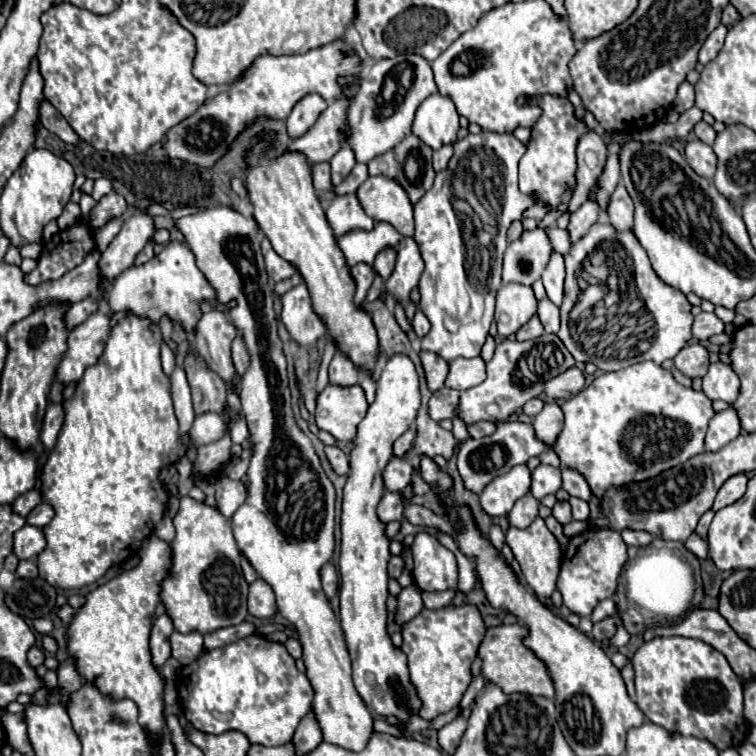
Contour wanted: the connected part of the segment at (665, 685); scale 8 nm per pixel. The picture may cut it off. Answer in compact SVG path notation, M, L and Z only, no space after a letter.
M653 638L635 652L631 662L635 668L635 702L653 724L667 728L671 734L703 738L717 750L739 746L747 738L743 682L719 650L695 638Z

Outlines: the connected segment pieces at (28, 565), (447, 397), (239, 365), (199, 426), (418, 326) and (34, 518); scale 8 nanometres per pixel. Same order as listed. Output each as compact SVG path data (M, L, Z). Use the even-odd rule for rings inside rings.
M21 560L15 574L17 574L19 578L37 578L37 576L39 576L37 562L35 562L35 560Z
M441 388L429 400L429 416L435 422L453 418L453 412L455 412L457 404L459 404L459 392L451 390L451 388Z
M235 338L235 340L233 340L231 352L233 352L235 368L237 368L239 376L243 376L243 372L247 372L247 364L251 364L251 360L249 360L249 356L247 356L247 346L243 344L243 338Z
M201 414L201 416L195 416L191 438L195 446L201 446L201 444L219 440L225 430L227 430L227 424L223 422L221 414Z
M417 310L415 312L415 318L413 318L413 330L415 330L415 334L419 336L419 338L423 338L423 336L427 336L427 332L429 332L429 324L427 324L427 318L425 318L425 314L421 312L421 310Z
M41 502L41 504L39 504L37 508L33 508L31 514L27 516L27 524L33 524L33 526L43 528L43 526L47 526L47 524L53 520L53 516L55 516L55 510L53 510L47 502Z

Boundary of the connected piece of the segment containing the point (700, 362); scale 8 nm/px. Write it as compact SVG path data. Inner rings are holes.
M691 342L673 358L673 364L689 378L703 378L709 368L709 352L699 342Z

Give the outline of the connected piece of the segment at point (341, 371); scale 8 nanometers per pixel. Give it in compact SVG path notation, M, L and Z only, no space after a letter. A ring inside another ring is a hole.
M337 348L329 364L329 382L339 384L339 386L351 386L359 382L359 376L361 376L359 366L355 366L353 360L341 348Z

